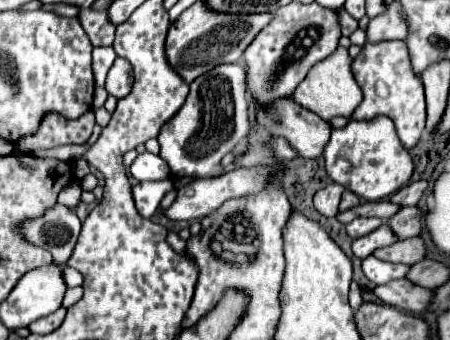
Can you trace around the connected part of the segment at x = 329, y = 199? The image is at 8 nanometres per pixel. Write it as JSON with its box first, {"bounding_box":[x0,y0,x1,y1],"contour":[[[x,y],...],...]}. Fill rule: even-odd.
{"bounding_box":[313,183,345,217],"contour":[[[331,183],[331,185],[327,185],[325,189],[321,189],[321,191],[317,191],[317,195],[315,195],[315,199],[313,199],[313,203],[315,203],[315,209],[321,213],[321,215],[325,215],[325,217],[335,217],[337,215],[337,207],[339,207],[339,201],[341,201],[341,193],[343,193],[345,189],[341,187],[341,185],[337,185],[337,183]]]}

